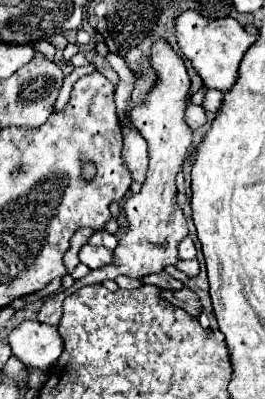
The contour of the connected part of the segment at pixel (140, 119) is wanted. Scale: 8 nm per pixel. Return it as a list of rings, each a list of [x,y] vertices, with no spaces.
[[[156,41],[152,45],[152,51],[150,51],[150,61],[152,61],[152,67],[156,69],[156,75],[158,75],[158,83],[154,85],[154,89],[146,95],[146,101],[142,105],[136,105],[132,109],[132,125],[142,133],[142,137],[148,141],[148,153],[150,153],[150,165],[148,165],[148,173],[146,173],[146,181],[142,183],[142,189],[140,193],[128,197],[124,201],[124,213],[126,213],[126,219],[128,219],[128,231],[120,237],[118,241],[118,247],[112,251],[114,253],[114,263],[110,265],[104,265],[100,269],[94,269],[90,271],[86,277],[74,281],[74,285],[66,291],[60,291],[56,295],[50,295],[44,303],[42,303],[42,309],[40,309],[40,317],[36,315],[36,319],[40,319],[40,323],[46,323],[46,325],[58,325],[60,317],[62,317],[62,301],[66,295],[78,291],[80,287],[84,285],[94,285],[94,283],[102,283],[104,279],[116,279],[118,275],[126,275],[126,277],[132,277],[132,279],[142,279],[150,273],[160,273],[164,271],[164,267],[168,265],[176,265],[180,259],[178,259],[178,253],[176,253],[176,247],[178,243],[188,235],[188,225],[186,225],[186,219],[182,215],[182,209],[176,205],[176,185],[174,185],[174,179],[176,179],[176,173],[182,169],[182,163],[184,163],[184,157],[192,145],[192,129],[184,123],[184,111],[186,107],[190,105],[190,101],[186,101],[188,97],[188,89],[190,89],[190,77],[186,73],[186,67],[184,67],[184,61],[182,57],[172,51],[172,47],[166,43],[166,41]]]

